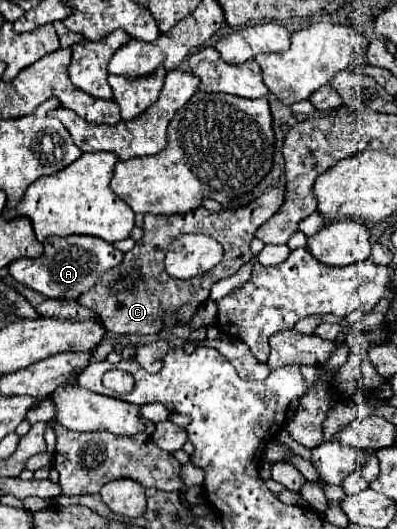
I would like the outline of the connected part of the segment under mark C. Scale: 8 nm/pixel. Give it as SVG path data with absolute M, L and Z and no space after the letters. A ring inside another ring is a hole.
M274 186L266 188L256 200L250 204L236 208L236 210L220 210L220 212L210 212L204 206L186 212L186 214L174 214L174 216L154 216L146 214L144 216L144 226L142 226L142 240L136 242L136 246L124 254L124 260L120 266L114 266L108 270L106 276L100 278L90 290L78 296L78 304L94 310L100 320L104 322L106 330L118 332L118 334L158 334L160 330L168 330L174 326L184 326L192 314L198 310L202 302L208 300L210 286L222 278L228 278L238 272L238 268L252 258L250 242L254 238L254 232L262 222L272 218L280 204L284 202L286 190L284 186ZM184 234L204 234L212 236L216 242L222 244L224 256L218 266L214 266L210 272L204 272L202 276L188 278L188 280L178 280L166 274L164 270L164 258L170 248L170 244ZM132 268L138 268L142 272L142 278L138 280L136 288L130 292L122 294L110 294L110 280L116 280L116 276L128 274Z

